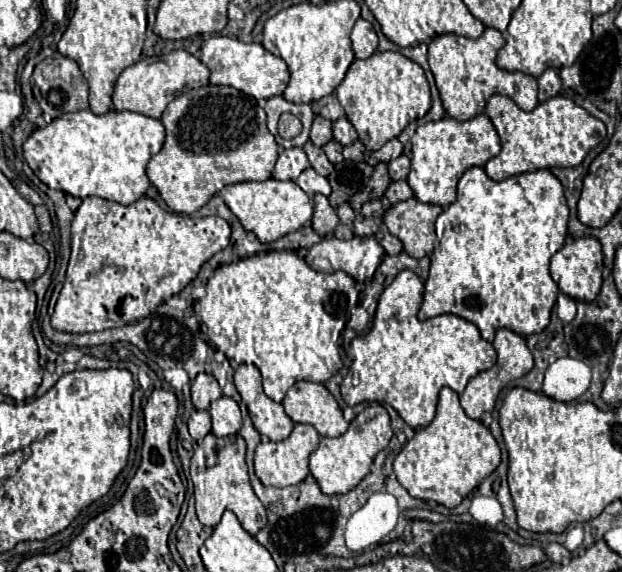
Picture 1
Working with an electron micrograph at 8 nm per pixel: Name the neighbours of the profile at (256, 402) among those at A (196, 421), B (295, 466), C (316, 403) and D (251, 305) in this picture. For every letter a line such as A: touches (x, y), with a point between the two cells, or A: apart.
A: apart
B: touches (282, 439)
C: touches (287, 414)
D: touches (257, 369)

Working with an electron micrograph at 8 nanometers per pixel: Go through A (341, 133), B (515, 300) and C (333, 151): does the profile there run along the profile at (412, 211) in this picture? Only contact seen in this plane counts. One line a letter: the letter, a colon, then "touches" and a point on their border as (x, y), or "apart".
A: apart
B: touches (435, 234)
C: apart

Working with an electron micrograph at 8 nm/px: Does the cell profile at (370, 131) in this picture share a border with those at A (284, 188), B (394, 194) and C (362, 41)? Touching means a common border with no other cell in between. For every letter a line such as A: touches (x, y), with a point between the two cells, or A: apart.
A: apart
B: apart
C: touches (366, 57)

